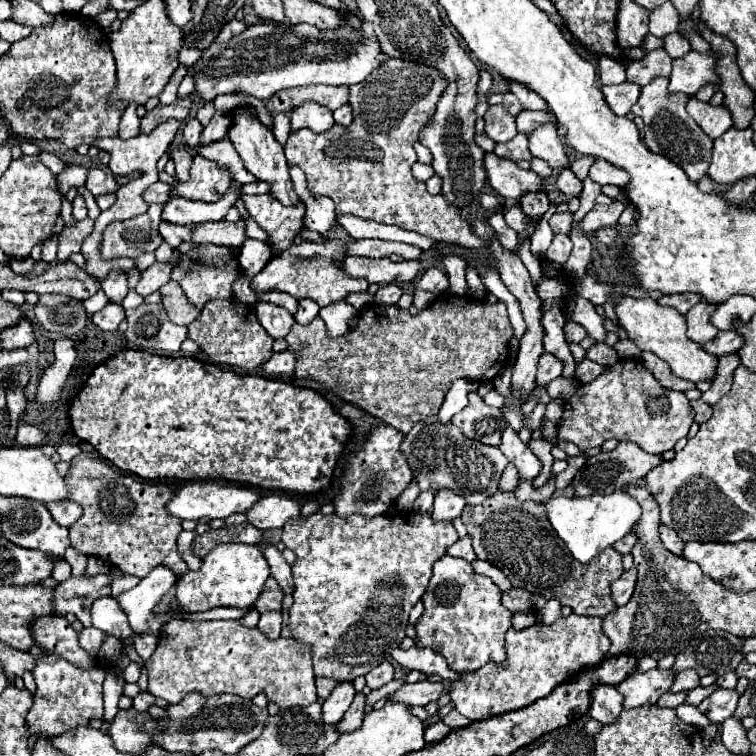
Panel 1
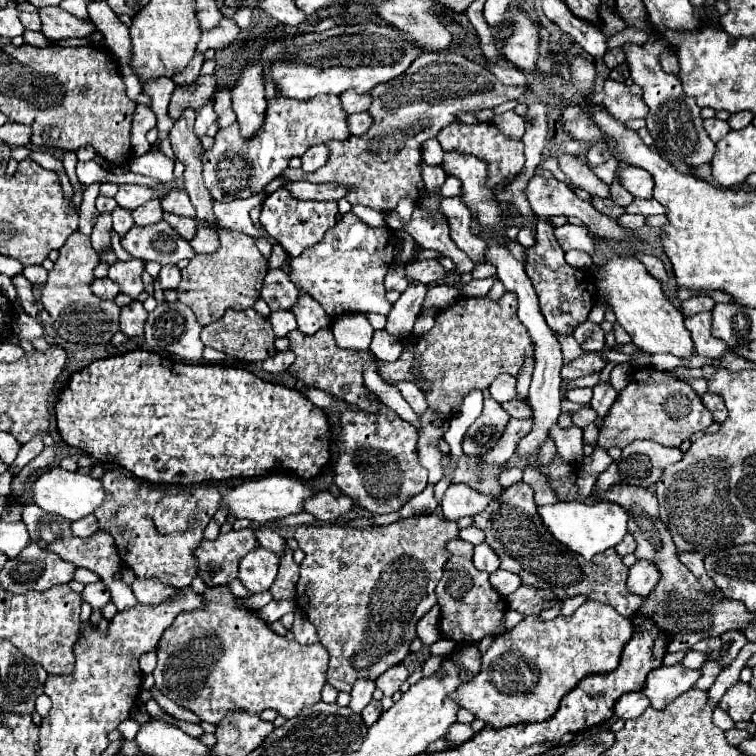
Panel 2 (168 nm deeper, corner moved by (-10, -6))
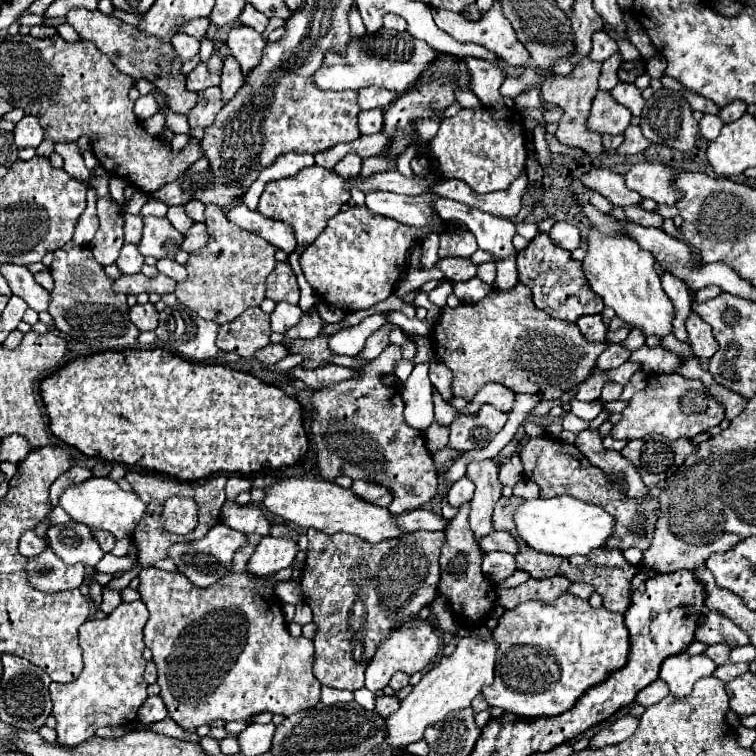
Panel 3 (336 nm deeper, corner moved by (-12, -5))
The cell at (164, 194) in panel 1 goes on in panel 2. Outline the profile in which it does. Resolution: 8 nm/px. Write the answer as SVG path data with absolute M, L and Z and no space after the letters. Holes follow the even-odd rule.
M170 190L162 198L162 208L164 208L164 212L172 212L172 214L180 214L180 216L190 216L190 218L196 216L196 210L184 190Z

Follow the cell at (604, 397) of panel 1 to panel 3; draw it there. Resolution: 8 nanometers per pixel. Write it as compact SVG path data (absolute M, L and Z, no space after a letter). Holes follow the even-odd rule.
M652 375L648 379L648 387L638 391L634 399L630 399L630 405L622 413L622 421L614 425L612 437L616 439L640 439L646 433L660 433L668 439L678 437L694 437L698 433L704 433L724 419L724 407L708 393L706 385L702 381L686 379L682 375Z

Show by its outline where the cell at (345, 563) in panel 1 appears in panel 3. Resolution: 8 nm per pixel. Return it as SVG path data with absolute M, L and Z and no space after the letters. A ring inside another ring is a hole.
M308 529L308 559L302 575L302 595L304 601L312 607L314 623L316 623L316 657L314 657L314 677L328 687L356 691L364 687L364 669L368 661L376 653L376 645L384 641L384 633L392 629L392 625L402 625L408 617L420 613L424 605L430 605L436 597L436 587L440 579L440 547L444 543L442 531L414 531L406 533L398 539L388 539L384 543L368 545L368 541L356 535L324 535Z

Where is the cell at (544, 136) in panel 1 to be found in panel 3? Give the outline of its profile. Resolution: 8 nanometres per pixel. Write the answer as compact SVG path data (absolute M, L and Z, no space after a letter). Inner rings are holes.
M592 169L590 173L582 175L580 179L588 189L598 191L606 199L610 199L616 207L626 207L626 205L640 205L642 197L640 193L632 191L624 183L624 175L614 173L610 169Z

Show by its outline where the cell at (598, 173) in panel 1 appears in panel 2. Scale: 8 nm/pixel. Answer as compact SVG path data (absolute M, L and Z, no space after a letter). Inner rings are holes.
M620 168L616 174L618 182L636 198L652 198L652 188L654 188L654 180L650 178L650 174L642 168Z

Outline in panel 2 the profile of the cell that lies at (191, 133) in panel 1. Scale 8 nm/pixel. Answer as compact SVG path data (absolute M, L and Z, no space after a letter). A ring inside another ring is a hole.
M210 100L202 110L198 110L196 112L196 124L194 124L194 132L196 132L196 136L200 138L200 136L204 136L206 134L206 130L208 130L208 126L210 124L214 124L216 122L216 114L214 114L214 102Z

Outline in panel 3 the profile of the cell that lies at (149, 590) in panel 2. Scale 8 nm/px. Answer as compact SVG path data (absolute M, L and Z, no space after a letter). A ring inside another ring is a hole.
M246 541L232 557L232 569L230 573L220 579L218 583L210 585L210 587L196 587L192 585L192 581L188 581L188 577L184 577L182 573L174 571L174 573L168 573L168 571L160 571L156 567L146 567L142 569L140 573L140 587L138 591L142 593L142 601L146 603L148 611L150 611L150 619L144 627L144 643L146 647L152 649L152 655L154 655L154 661L158 665L158 685L162 687L160 691L160 697L164 699L164 705L168 709L168 717L172 721L176 721L184 731L188 733L194 733L200 725L206 725L206 723L212 723L216 719L222 719L222 721L248 721L250 717L254 717L256 713L262 713L262 711L270 711L270 713L278 713L278 715L294 715L302 709L312 709L318 701L320 701L320 683L316 681L314 673L312 673L312 661L314 661L314 643L310 639L304 639L304 637L292 637L286 629L286 621L284 621L284 613L282 613L282 601L276 597L274 593L274 585L280 583L280 581L288 581L290 575L292 575L292 567L286 567L286 569L280 569L278 573L270 575L270 577L256 577L248 571L248 559L252 557L256 545Z

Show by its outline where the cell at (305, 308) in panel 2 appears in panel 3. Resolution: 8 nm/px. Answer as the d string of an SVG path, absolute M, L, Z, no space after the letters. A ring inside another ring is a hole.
M314 311L310 315L304 315L298 325L294 325L292 329L288 329L284 333L284 337L286 337L286 341L292 341L292 339L314 339L320 333L320 327L322 327L322 319Z

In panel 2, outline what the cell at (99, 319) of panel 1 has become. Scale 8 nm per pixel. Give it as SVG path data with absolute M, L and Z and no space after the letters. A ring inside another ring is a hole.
M134 300L128 306L122 308L120 312L120 332L124 332L126 336L142 336L144 330L144 322L146 322L146 310L142 308L142 302Z

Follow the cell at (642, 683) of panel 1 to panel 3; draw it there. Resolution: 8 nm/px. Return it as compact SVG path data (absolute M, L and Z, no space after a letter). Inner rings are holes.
M678 653L662 663L660 679L668 683L670 693L674 693L676 697L686 697L688 693L692 693L694 683L702 677L710 677L716 667L718 665L706 655Z

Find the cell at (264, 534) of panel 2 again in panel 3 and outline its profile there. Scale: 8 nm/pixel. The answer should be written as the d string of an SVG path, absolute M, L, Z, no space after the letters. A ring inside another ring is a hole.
M226 501L224 509L222 509L222 523L230 525L236 531L242 531L246 535L268 535L270 523L264 517L262 509L254 503L246 503L246 505L238 505L236 501Z

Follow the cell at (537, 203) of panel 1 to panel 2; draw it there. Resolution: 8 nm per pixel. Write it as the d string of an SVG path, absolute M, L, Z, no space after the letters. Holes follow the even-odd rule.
M538 218L536 224L536 244L528 250L528 262L526 262L526 274L532 280L532 286L540 300L540 310L548 322L548 326L560 334L570 336L574 328L582 322L586 322L596 296L596 282L586 280L586 272L572 268L564 262L564 250L554 238L554 224L546 218Z

